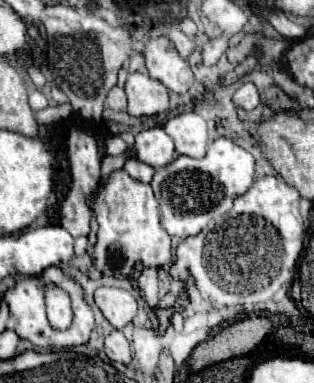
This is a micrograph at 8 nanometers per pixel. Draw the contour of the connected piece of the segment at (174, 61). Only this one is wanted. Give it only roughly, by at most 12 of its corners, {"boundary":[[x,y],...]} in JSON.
{"boundary":[[163,36],[147,40],[149,76],[185,94],[191,66]]}

